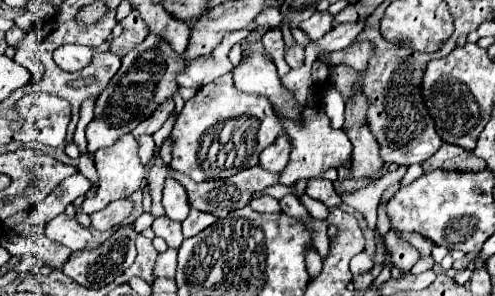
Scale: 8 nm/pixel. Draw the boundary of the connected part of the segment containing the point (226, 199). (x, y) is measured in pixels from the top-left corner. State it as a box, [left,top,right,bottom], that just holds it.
[172,165,278,217]

